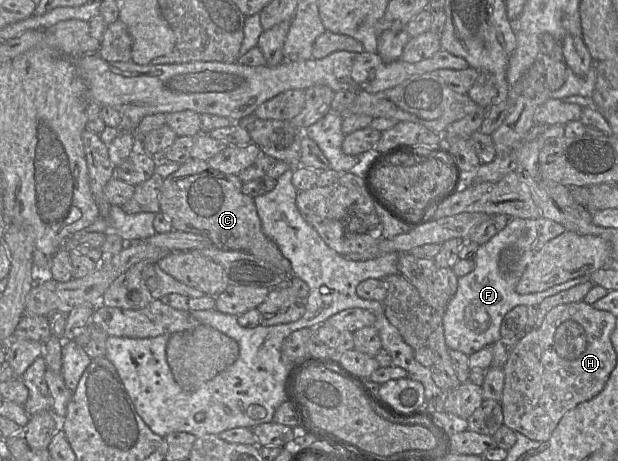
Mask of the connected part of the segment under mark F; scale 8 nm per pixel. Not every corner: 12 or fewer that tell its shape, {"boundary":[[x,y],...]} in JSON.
{"boundary":[[510,217],[479,245],[443,313],[447,347],[469,356],[501,338],[514,307],[591,280],[525,295],[536,252],[565,231]]}

